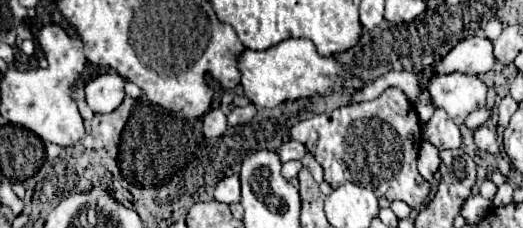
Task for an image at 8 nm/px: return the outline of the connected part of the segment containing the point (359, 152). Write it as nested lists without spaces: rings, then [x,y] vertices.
[[[388,87],[374,101],[346,105],[346,107],[340,107],[332,113],[322,113],[322,115],[310,117],[306,121],[300,121],[298,125],[292,127],[292,139],[306,145],[306,149],[316,157],[316,161],[324,167],[324,181],[330,183],[332,189],[344,185],[348,179],[368,187],[368,169],[370,169],[372,189],[378,197],[386,197],[388,201],[394,201],[394,199],[406,201],[412,209],[424,205],[428,201],[428,195],[430,195],[428,181],[424,181],[416,169],[420,137],[422,137],[422,129],[420,129],[418,113],[416,113],[414,105],[406,99],[406,95],[396,87]]]

